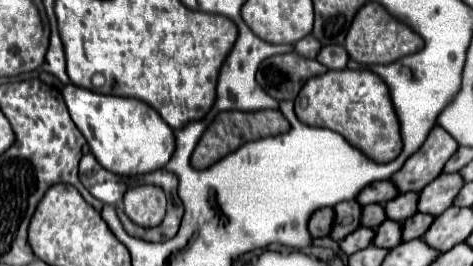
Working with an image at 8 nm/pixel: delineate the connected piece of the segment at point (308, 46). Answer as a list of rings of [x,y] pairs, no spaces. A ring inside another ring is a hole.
[[[305,36],[303,40],[299,40],[295,44],[295,52],[299,52],[301,56],[307,56],[307,58],[315,58],[319,50],[321,50],[321,44],[313,36]]]

